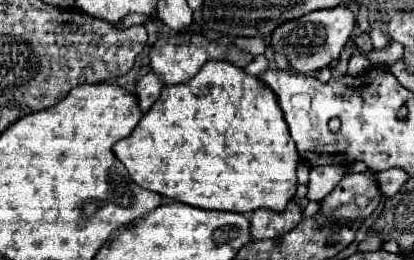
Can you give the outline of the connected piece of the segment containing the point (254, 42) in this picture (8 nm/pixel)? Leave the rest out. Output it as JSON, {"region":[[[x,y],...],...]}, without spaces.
{"region":[[[240,37],[236,39],[236,43],[240,43],[240,47],[244,47],[244,51],[252,51],[252,55],[262,55],[266,51],[266,41],[262,37]]]}

